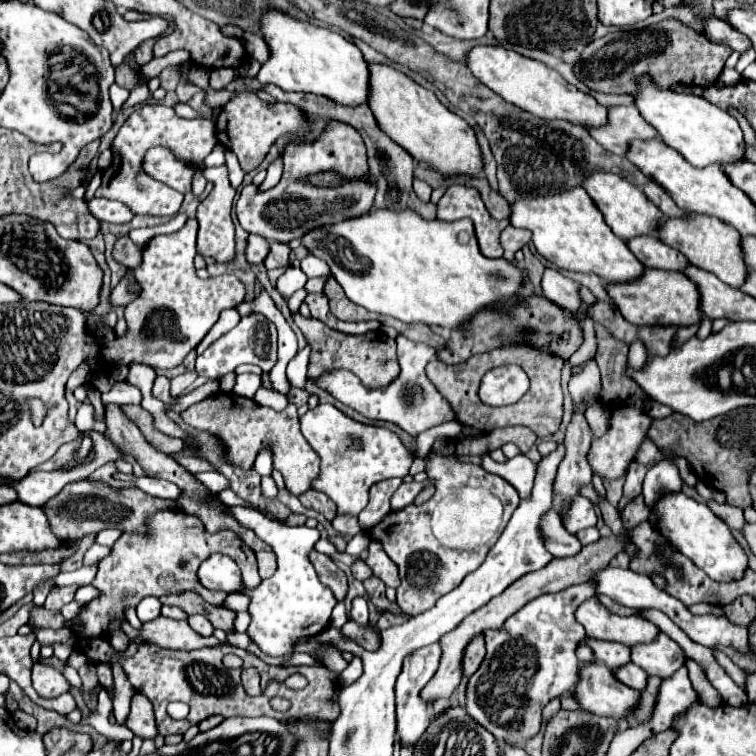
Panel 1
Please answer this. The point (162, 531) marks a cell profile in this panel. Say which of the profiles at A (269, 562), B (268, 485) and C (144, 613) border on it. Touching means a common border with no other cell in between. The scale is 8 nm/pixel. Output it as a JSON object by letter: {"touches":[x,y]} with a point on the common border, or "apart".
{"A":{"touches":[257,567]},"B":"apart","C":{"touches":[147,596]}}

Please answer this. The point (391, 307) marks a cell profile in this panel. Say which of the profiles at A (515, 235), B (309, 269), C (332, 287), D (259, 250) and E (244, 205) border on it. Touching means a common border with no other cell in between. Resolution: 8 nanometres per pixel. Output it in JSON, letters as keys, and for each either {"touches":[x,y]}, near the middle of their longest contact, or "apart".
{"A":{"touches":[508,259]},"B":{"touches":[323,259]},"C":{"touches":[348,297]},"D":"apart","E":{"touches":[338,222]}}

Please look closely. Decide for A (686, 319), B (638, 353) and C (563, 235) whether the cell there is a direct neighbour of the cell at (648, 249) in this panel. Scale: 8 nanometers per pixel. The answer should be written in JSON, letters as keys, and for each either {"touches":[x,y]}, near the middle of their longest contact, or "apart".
{"A":{"touches":[664,270]},"B":"apart","C":{"touches":[634,255]}}

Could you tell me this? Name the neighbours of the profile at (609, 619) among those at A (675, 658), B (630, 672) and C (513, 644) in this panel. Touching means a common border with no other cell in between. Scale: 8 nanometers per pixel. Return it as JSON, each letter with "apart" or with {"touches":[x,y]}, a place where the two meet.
{"A":{"touches":[646,642]},"B":"apart","C":{"touches":[576,617]}}

